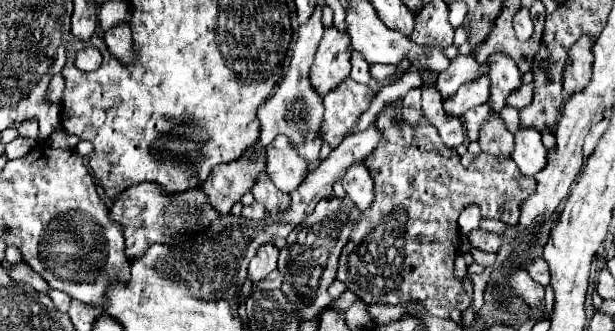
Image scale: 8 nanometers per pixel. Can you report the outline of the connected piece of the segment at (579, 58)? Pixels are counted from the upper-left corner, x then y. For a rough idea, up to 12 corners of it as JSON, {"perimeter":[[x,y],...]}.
{"perimeter":[[582,36],[570,48],[564,94],[576,94],[590,80],[592,40]]}

